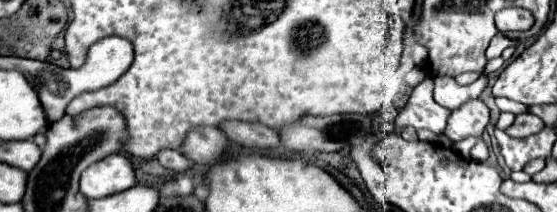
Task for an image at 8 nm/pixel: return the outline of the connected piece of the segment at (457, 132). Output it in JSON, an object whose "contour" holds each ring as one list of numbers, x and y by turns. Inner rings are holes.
{"contour":[[470,100,450,114,444,132,452,142,458,142,466,136,482,136,486,124,488,124,486,104,480,100]]}

